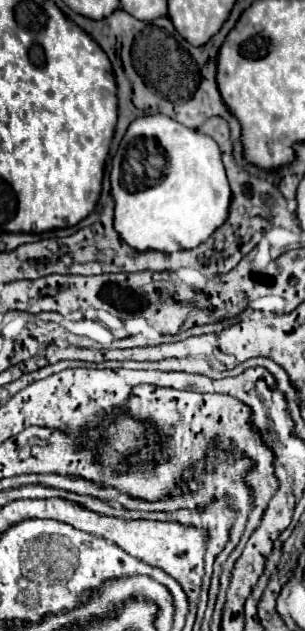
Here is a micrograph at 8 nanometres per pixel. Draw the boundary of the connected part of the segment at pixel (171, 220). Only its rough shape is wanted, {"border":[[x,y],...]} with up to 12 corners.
{"border":[[164,114],[112,160],[114,230],[172,254],[228,218],[220,148]]}

